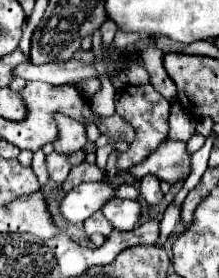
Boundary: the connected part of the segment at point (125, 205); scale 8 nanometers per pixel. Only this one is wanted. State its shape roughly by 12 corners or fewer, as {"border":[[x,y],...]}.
{"border":[[111,199],[103,215],[119,231],[139,225],[141,205],[131,199]]}

